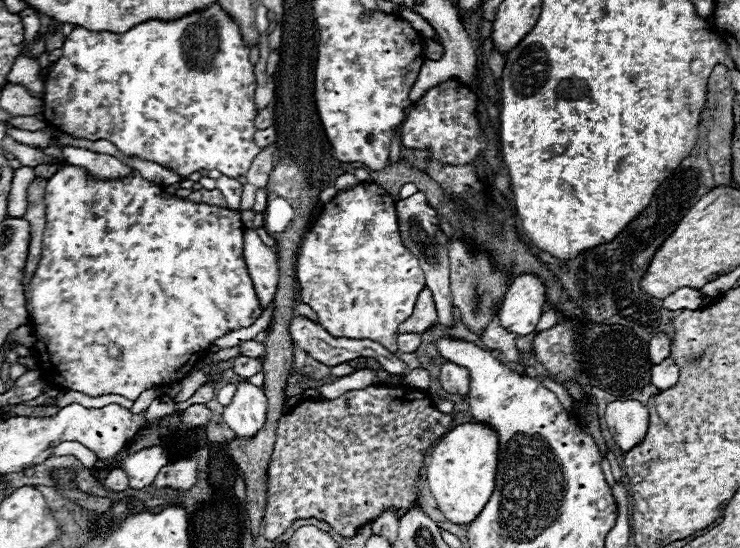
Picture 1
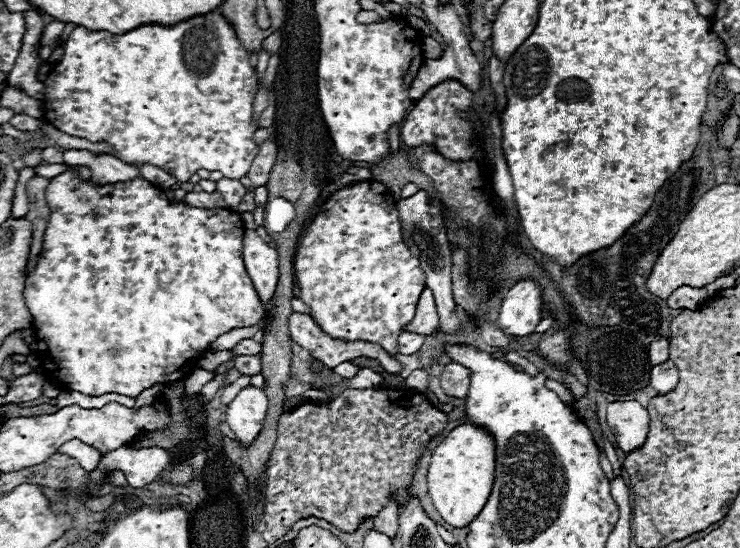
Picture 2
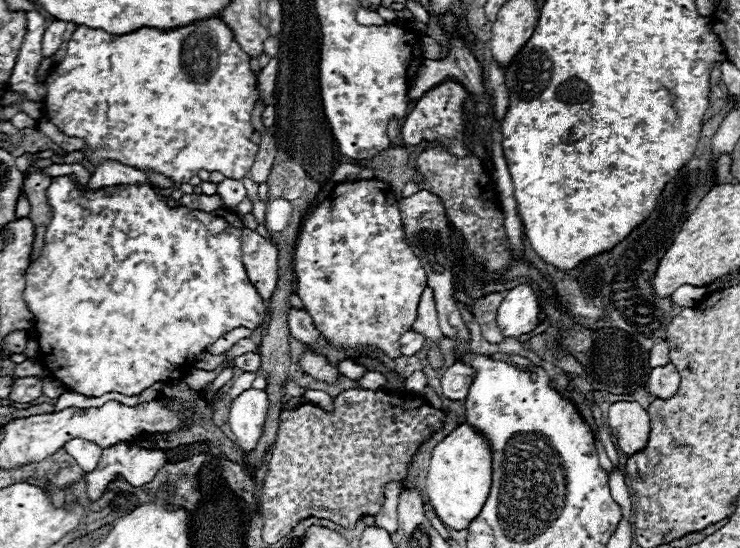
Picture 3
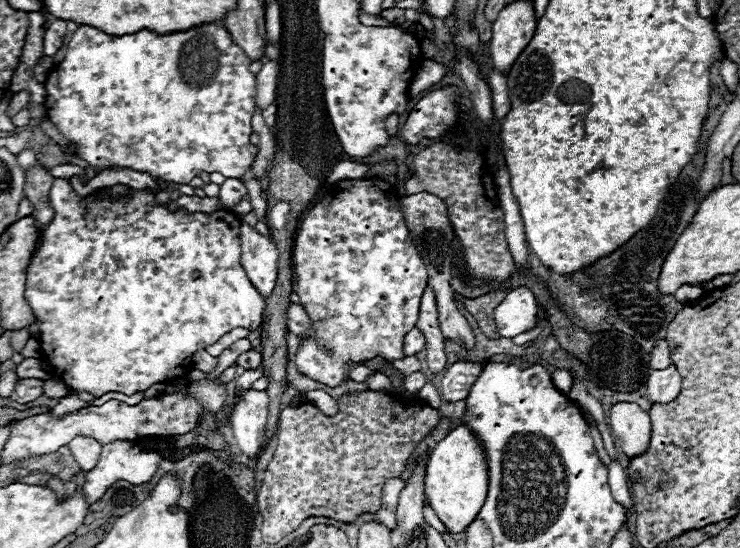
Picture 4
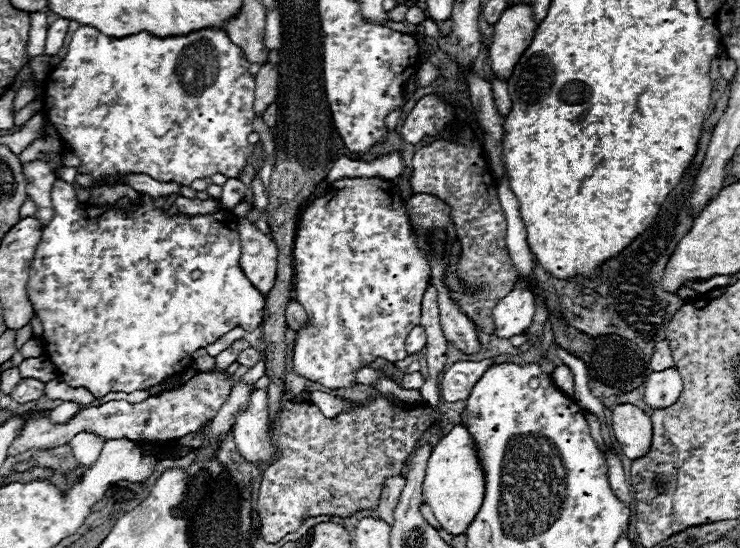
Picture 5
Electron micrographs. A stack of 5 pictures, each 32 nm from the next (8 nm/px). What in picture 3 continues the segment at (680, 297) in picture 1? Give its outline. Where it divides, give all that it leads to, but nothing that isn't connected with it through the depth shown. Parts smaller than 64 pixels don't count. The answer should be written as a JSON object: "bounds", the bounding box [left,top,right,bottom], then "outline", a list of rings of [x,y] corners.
{"bounds":[672,284,708,306],"outline":[[[684,284],[684,286],[680,286],[674,294],[672,294],[672,300],[674,300],[674,304],[678,304],[678,306],[696,306],[704,296],[708,294],[708,288],[706,286],[690,286],[690,284]]]}

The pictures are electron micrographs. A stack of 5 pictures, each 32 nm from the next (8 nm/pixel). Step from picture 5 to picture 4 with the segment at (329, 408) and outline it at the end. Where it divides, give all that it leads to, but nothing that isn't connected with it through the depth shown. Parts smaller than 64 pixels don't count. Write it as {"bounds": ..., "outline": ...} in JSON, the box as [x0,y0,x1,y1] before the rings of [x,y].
{"bounds":[306,390,338,416],"outline":[[[312,390],[312,392],[306,392],[306,398],[308,402],[312,402],[314,406],[318,406],[324,414],[328,416],[334,416],[338,412],[338,400],[332,398],[330,394],[322,392],[322,390]]]}

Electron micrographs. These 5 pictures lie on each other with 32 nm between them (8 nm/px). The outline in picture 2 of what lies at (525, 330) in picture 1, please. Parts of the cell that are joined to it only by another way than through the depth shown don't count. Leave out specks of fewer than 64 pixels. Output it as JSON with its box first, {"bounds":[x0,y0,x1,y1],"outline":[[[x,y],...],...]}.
{"bounds":[498,280,542,336],"outline":[[[522,280],[512,286],[500,306],[498,326],[508,336],[532,334],[542,316],[542,288],[534,280]]]}

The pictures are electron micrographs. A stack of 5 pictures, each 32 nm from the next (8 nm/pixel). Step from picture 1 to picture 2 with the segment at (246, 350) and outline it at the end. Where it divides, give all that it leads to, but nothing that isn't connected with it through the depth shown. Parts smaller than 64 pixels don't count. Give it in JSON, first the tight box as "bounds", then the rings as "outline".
{"bounds":[234,338,262,356],"outline":[[[252,338],[242,340],[242,342],[238,342],[238,344],[234,346],[234,352],[236,352],[238,356],[242,356],[242,354],[260,354],[260,350],[262,350],[262,346],[260,346],[258,342],[254,342]]]}

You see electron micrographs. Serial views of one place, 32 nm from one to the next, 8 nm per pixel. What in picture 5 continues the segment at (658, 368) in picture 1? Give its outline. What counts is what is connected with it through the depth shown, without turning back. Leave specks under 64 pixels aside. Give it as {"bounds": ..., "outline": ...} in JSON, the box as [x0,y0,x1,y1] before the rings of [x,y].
{"bounds":[644,368,682,408],"outline":[[[676,368],[664,372],[652,372],[646,380],[644,402],[648,408],[668,408],[682,392],[682,378]]]}

